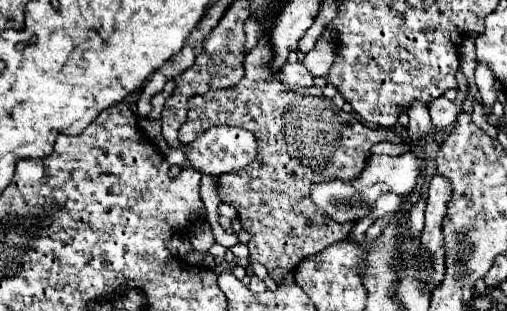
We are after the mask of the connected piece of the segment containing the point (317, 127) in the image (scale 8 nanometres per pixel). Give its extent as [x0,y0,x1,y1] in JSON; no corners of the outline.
[178,19,404,283]

